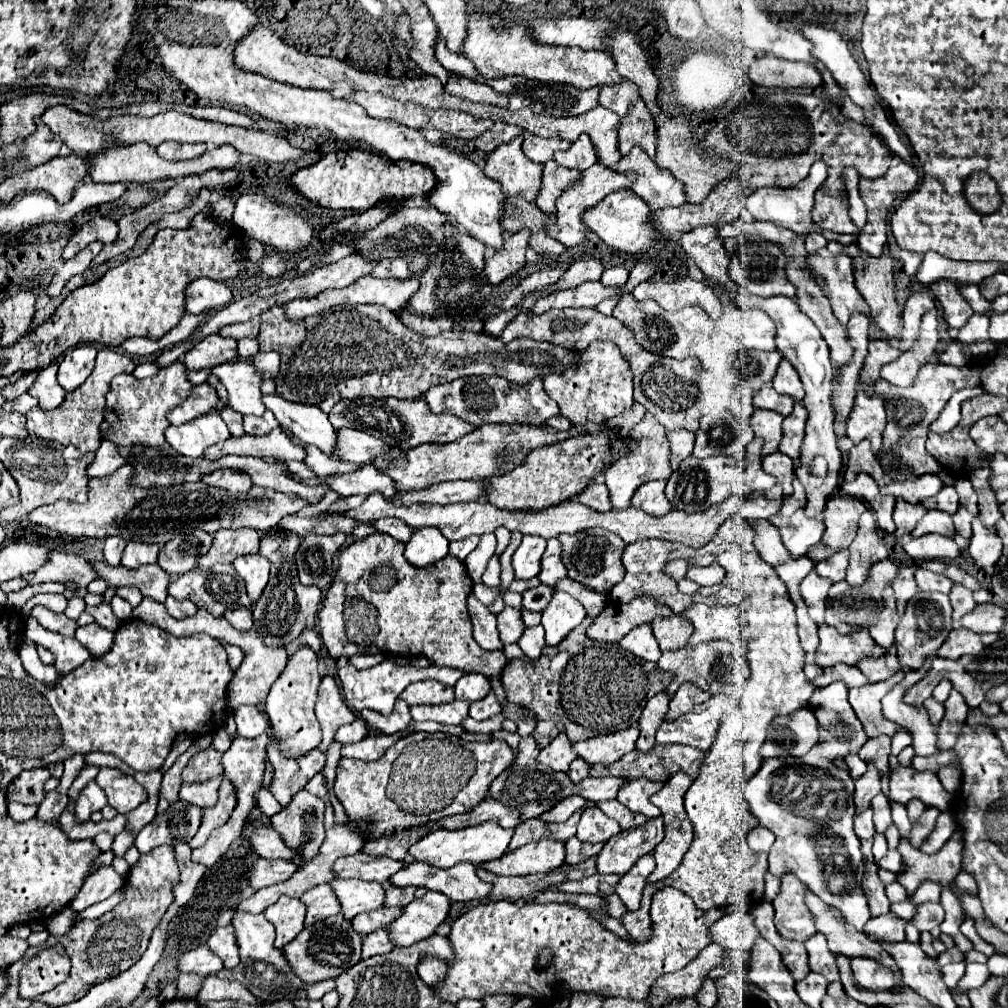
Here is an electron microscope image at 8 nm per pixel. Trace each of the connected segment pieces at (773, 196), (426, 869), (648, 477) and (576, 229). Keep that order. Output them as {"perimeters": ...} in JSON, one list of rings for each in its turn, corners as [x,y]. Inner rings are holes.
{"perimeters":[[[[822,161],[814,163],[812,165],[812,173],[808,175],[808,179],[804,179],[802,183],[798,183],[796,187],[790,187],[790,189],[782,189],[782,187],[762,187],[758,191],[754,191],[750,197],[748,197],[748,203],[746,203],[746,209],[754,215],[754,219],[758,221],[770,221],[774,225],[780,225],[780,227],[786,227],[794,233],[800,233],[800,235],[806,235],[808,233],[808,227],[812,225],[812,207],[814,207],[814,191],[826,181],[828,173],[826,173],[826,165],[822,165]]],[[[410,863],[406,869],[400,869],[396,877],[390,879],[394,885],[414,885],[426,887],[430,891],[444,893],[450,901],[472,901],[484,899],[492,891],[492,883],[482,881],[476,875],[476,867],[470,863],[454,865],[450,869],[434,869],[432,865],[424,863]]],[[[646,413],[644,419],[628,433],[634,441],[632,449],[622,455],[618,461],[614,461],[610,465],[610,469],[606,469],[606,485],[610,489],[610,497],[612,497],[612,505],[616,509],[626,509],[630,507],[630,497],[634,495],[634,491],[646,483],[646,481],[654,481],[654,479],[668,479],[670,477],[670,447],[668,447],[668,439],[666,439],[666,429],[656,421],[654,415]]],[[[594,163],[590,169],[582,171],[582,177],[578,181],[574,181],[556,199],[556,223],[560,227],[558,241],[562,241],[562,245],[566,245],[566,247],[576,247],[578,243],[582,243],[586,239],[588,229],[586,229],[586,225],[582,225],[582,213],[580,211],[588,209],[590,205],[596,205],[596,201],[602,201],[602,197],[606,197],[614,189],[630,189],[630,181],[634,181],[634,177],[622,175],[622,173],[614,173],[610,167],[606,167],[602,163]]]]}

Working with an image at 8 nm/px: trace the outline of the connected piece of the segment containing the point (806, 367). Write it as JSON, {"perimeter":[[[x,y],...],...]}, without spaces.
{"perimeter":[[[740,293],[740,295],[732,295],[732,299],[736,301],[736,305],[742,311],[758,307],[772,317],[772,321],[778,327],[776,345],[778,345],[780,353],[794,365],[794,369],[798,371],[798,375],[804,383],[806,397],[802,399],[802,405],[808,411],[808,421],[806,421],[806,435],[804,435],[804,441],[800,447],[800,465],[796,467],[796,477],[800,479],[800,483],[804,485],[806,495],[808,495],[808,503],[804,507],[806,517],[818,517],[822,513],[826,501],[830,499],[834,487],[838,485],[838,475],[844,465],[842,453],[836,447],[836,435],[834,435],[834,409],[830,405],[830,393],[832,393],[832,381],[836,377],[836,369],[830,361],[828,345],[826,345],[824,337],[820,335],[818,327],[800,311],[796,301],[790,297],[762,299],[762,297],[754,297],[750,293]]]}

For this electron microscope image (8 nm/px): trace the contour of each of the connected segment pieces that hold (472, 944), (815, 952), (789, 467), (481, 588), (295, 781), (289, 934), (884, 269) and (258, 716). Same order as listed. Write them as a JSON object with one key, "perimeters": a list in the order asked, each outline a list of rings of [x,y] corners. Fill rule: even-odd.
{"perimeters":[[[[666,887],[666,889],[660,889],[654,899],[652,899],[652,937],[650,941],[644,941],[644,943],[638,943],[634,939],[622,939],[618,935],[614,935],[612,931],[604,929],[598,921],[594,921],[588,911],[584,909],[578,909],[574,905],[560,905],[560,903],[546,903],[546,905],[536,905],[536,903],[524,903],[524,901],[516,901],[516,903],[510,903],[510,901],[494,901],[494,903],[486,903],[486,905],[478,905],[474,909],[470,909],[468,913],[464,913],[460,919],[456,919],[452,923],[452,931],[450,931],[450,945],[454,949],[454,959],[450,961],[448,965],[448,971],[446,971],[446,977],[442,981],[438,981],[432,989],[434,993],[438,995],[440,1001],[444,1003],[452,1003],[456,1005],[460,999],[482,999],[486,993],[490,995],[496,995],[496,993],[510,993],[510,995],[516,995],[516,997],[532,997],[538,1007],[548,1007],[552,1005],[554,997],[556,997],[556,991],[552,991],[556,985],[568,985],[572,991],[594,991],[594,993],[602,993],[606,997],[626,997],[626,999],[634,999],[634,1001],[644,1001],[646,999],[646,993],[650,993],[650,985],[662,977],[664,973],[670,973],[684,968],[686,963],[690,963],[694,957],[698,957],[698,953],[702,951],[706,945],[710,945],[710,931],[709,927],[713,925],[718,919],[725,915],[725,910],[712,908],[707,911],[702,911],[694,905],[694,901],[688,897],[688,895],[682,895],[678,889],[674,887]],[[540,949],[552,949],[554,951],[554,961],[550,967],[546,969],[538,969],[536,967],[536,955]]],[[[816,933],[804,945],[808,949],[810,969],[816,971],[816,973],[820,973],[820,975],[824,975],[828,979],[828,983],[838,981],[840,973],[838,973],[838,967],[834,963],[834,953],[826,945],[826,937],[822,933]]],[[[772,453],[762,459],[764,471],[774,475],[778,483],[784,487],[784,495],[792,495],[792,479],[794,479],[794,461],[782,453]]],[[[482,582],[474,584],[472,592],[476,596],[476,598],[484,605],[491,604],[500,595],[499,587],[497,588],[486,587]]],[[[270,735],[268,745],[268,761],[274,767],[274,781],[270,785],[272,795],[282,807],[288,807],[292,797],[304,789],[304,785],[322,771],[324,767],[324,753],[320,749],[314,749],[314,753],[308,753],[300,759],[282,759],[276,737]]],[[[280,897],[274,905],[270,905],[264,915],[276,927],[276,941],[274,947],[282,949],[288,941],[292,941],[304,929],[306,907],[300,899],[294,897]]],[[[830,241],[828,249],[830,249],[830,253],[846,253],[852,259],[854,275],[856,275],[854,281],[856,281],[858,291],[862,293],[862,297],[870,305],[870,317],[890,337],[898,337],[902,331],[902,319],[900,319],[900,309],[896,305],[896,299],[894,299],[894,275],[892,275],[894,273],[894,259],[886,253],[880,257],[872,257],[868,253],[862,253],[862,249],[858,249],[858,245],[854,245],[854,243],[842,247],[838,241]]],[[[256,705],[238,707],[234,713],[234,719],[236,719],[238,735],[242,735],[242,737],[258,737],[268,727],[268,719]]]]}

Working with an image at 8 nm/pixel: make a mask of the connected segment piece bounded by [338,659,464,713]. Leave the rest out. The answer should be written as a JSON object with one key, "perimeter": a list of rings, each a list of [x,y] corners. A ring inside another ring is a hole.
{"perimeter":[[[384,659],[380,665],[370,667],[370,669],[356,669],[350,663],[342,663],[338,667],[338,677],[342,683],[342,691],[346,697],[346,703],[350,709],[354,711],[362,711],[362,709],[372,709],[378,713],[392,713],[394,703],[398,699],[398,695],[414,681],[422,681],[422,679],[436,679],[442,681],[446,685],[456,685],[456,681],[464,675],[462,669],[452,669],[452,667],[438,667],[432,665],[428,669],[416,669],[414,665],[396,665],[392,659]]]}

